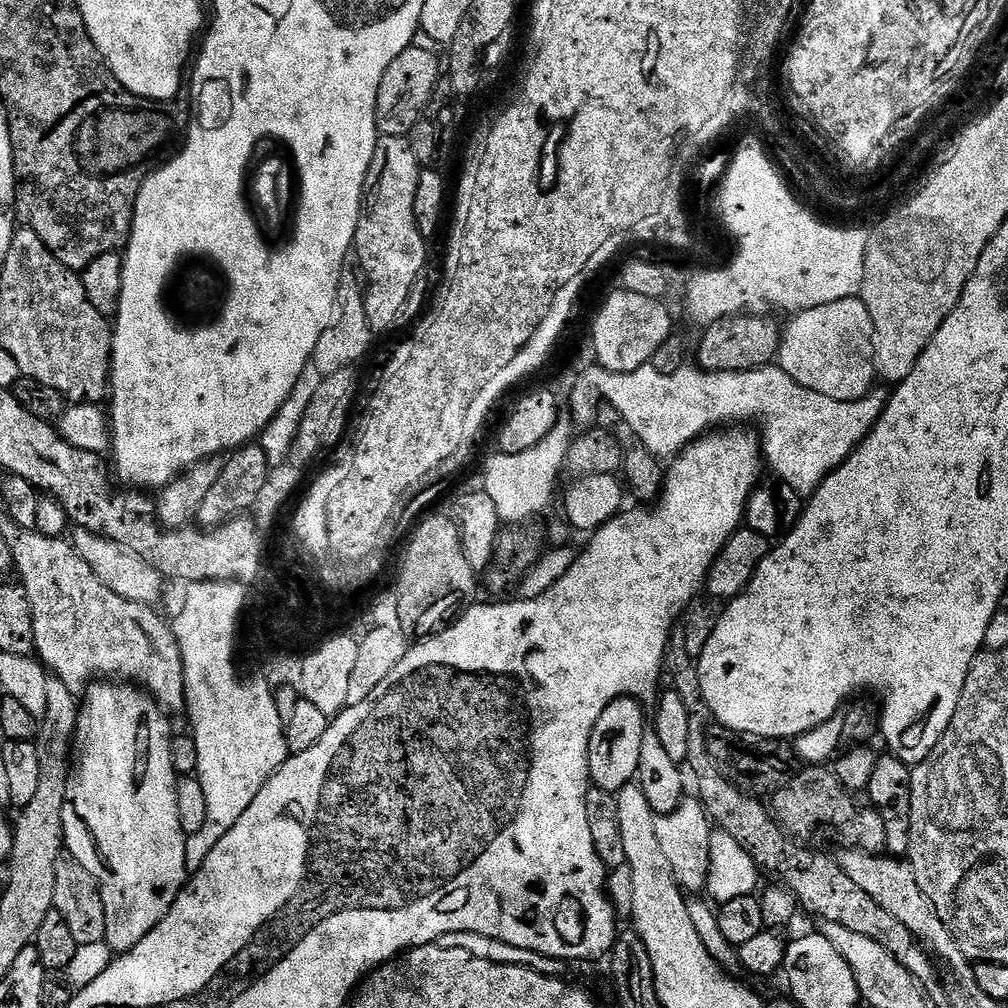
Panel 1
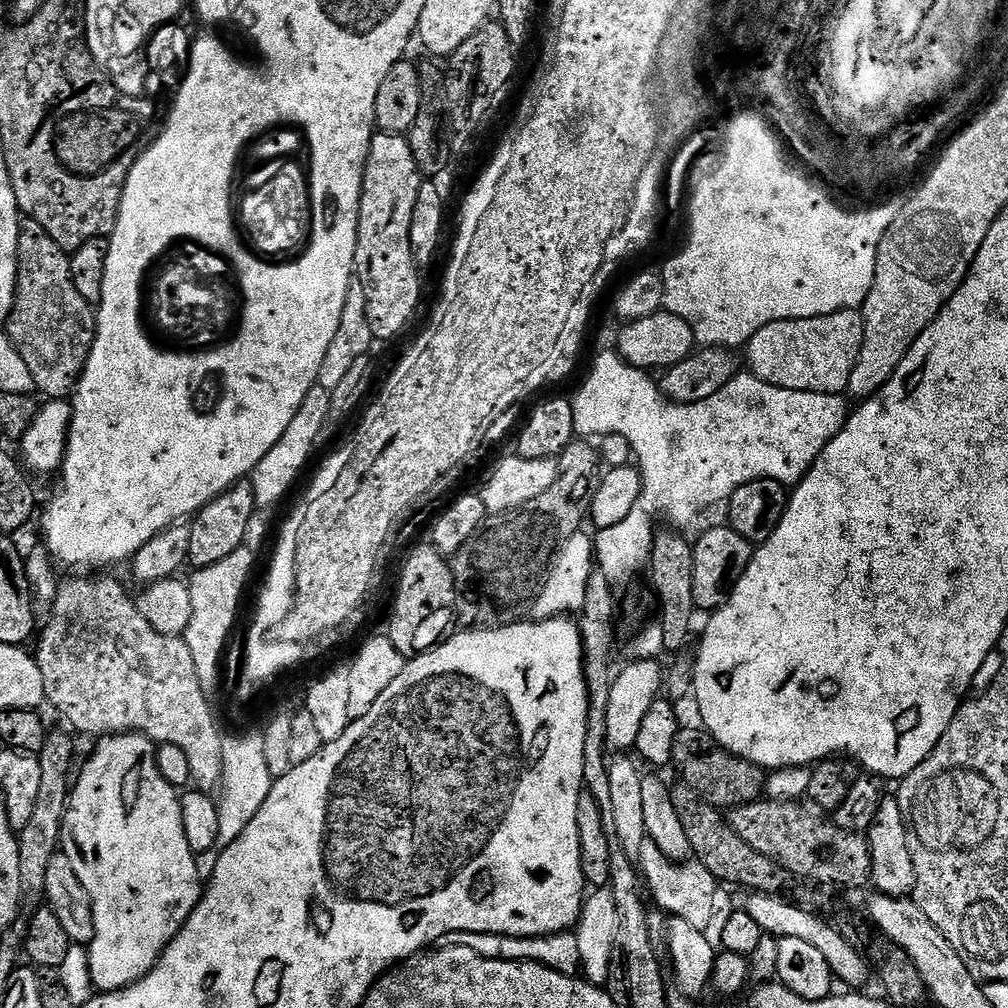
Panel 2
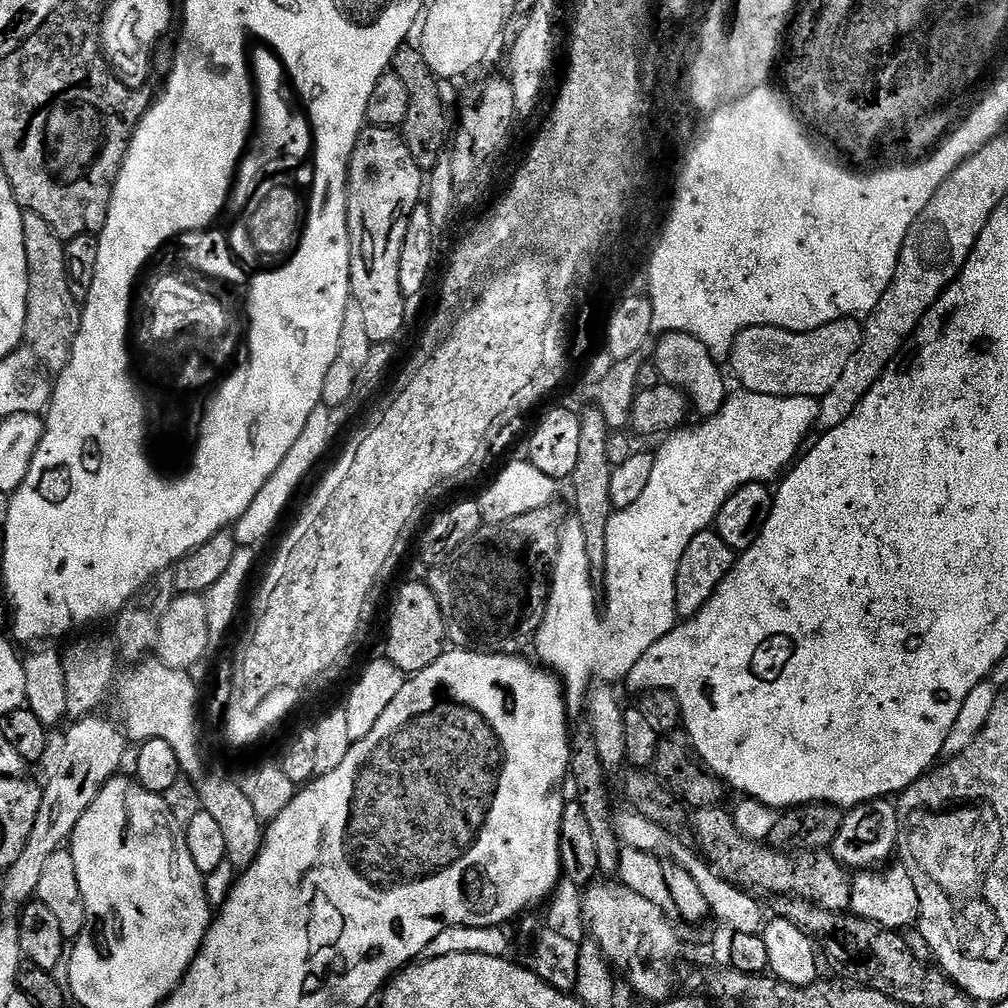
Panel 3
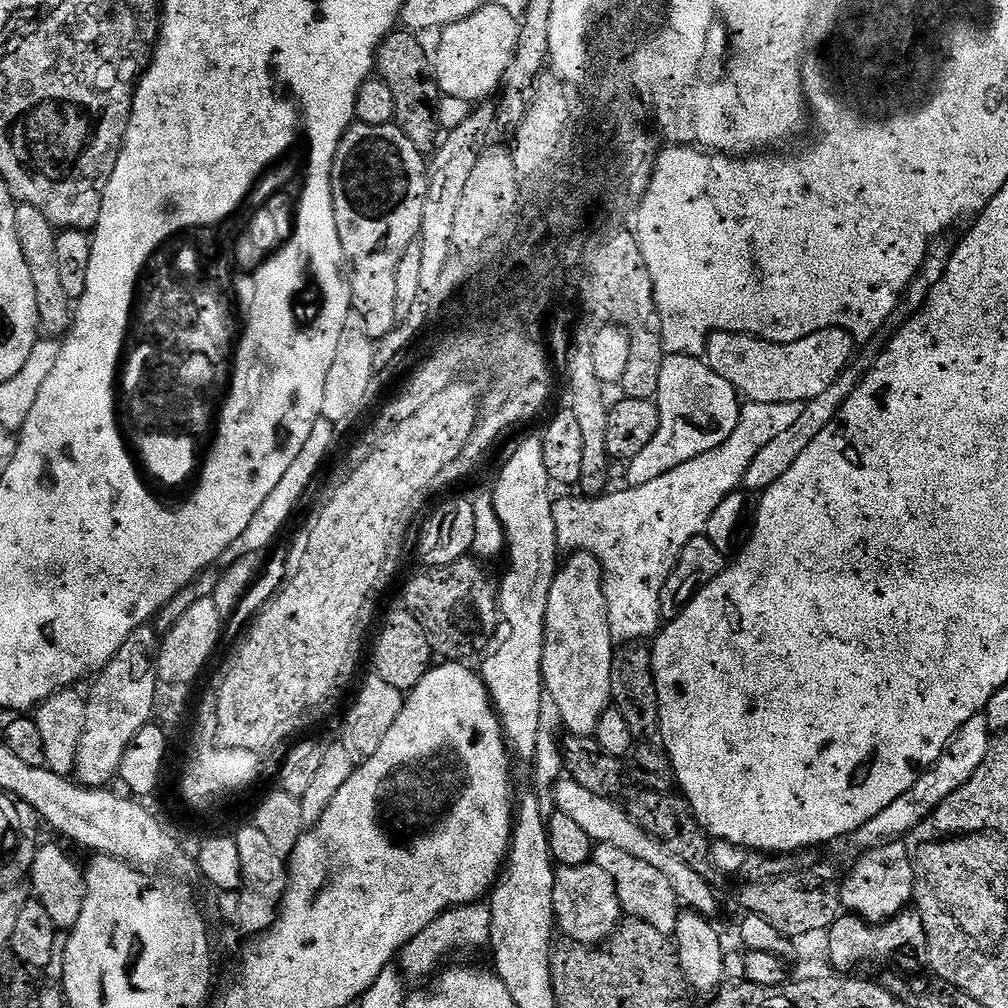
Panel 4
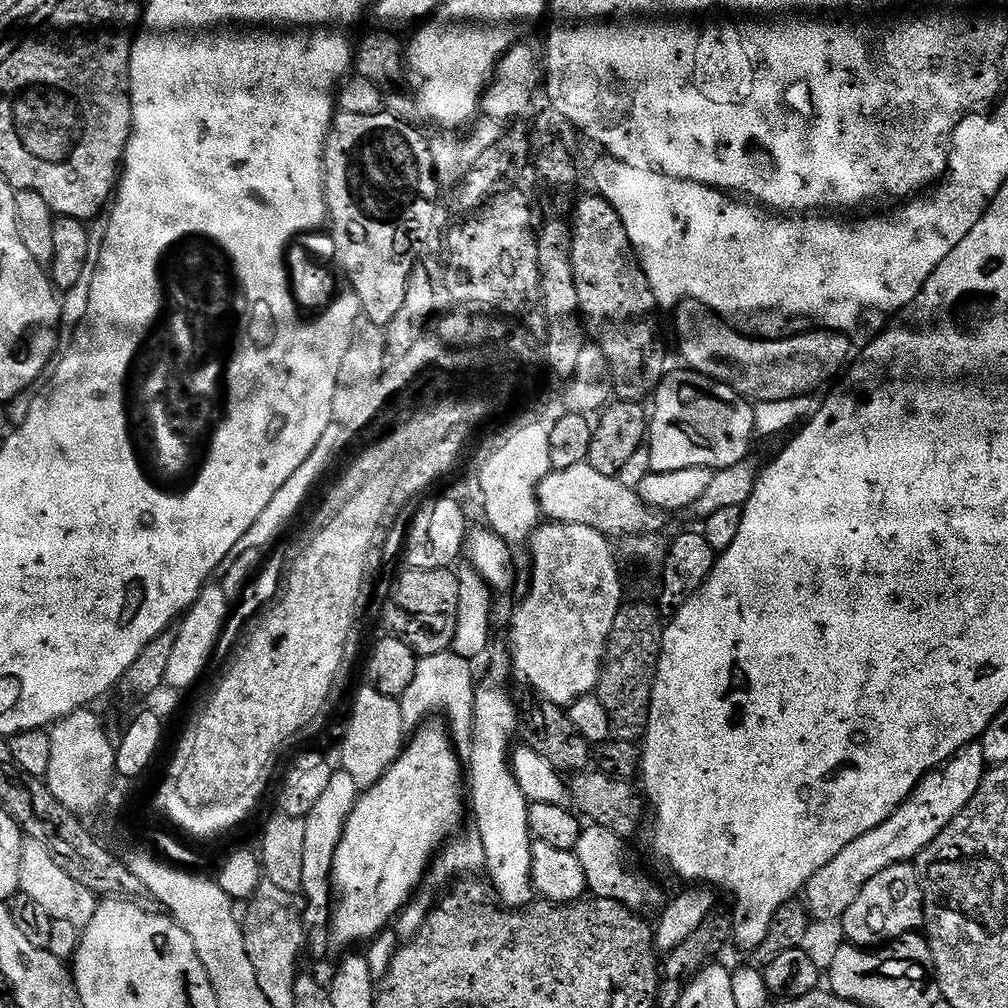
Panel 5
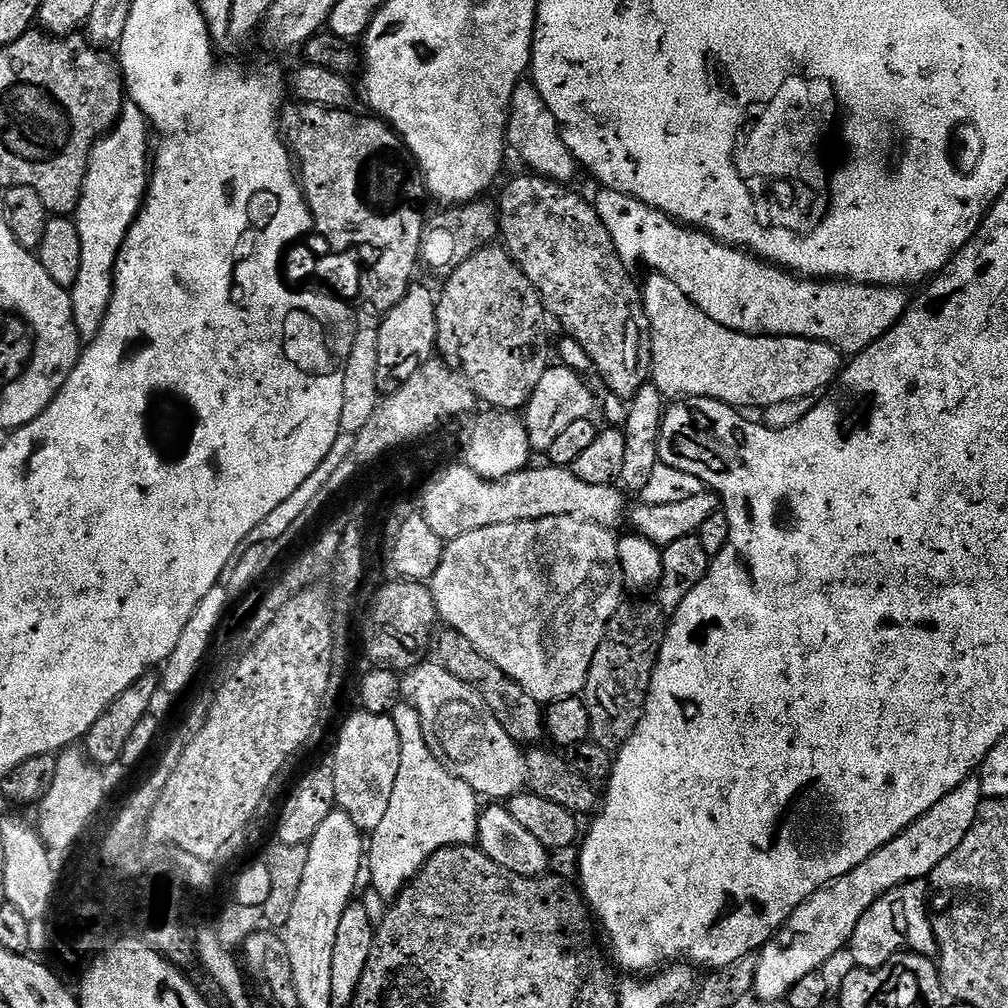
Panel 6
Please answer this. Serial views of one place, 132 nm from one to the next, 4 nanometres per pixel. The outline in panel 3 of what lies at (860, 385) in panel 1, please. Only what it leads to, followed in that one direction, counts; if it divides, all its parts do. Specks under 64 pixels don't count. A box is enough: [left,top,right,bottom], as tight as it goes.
[730,320,861,396]

